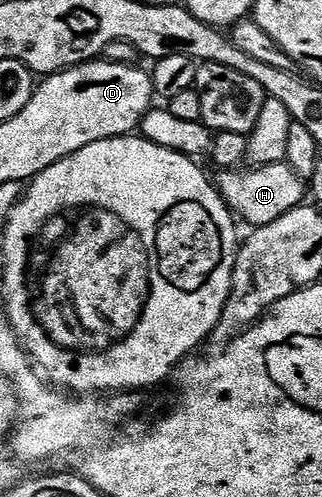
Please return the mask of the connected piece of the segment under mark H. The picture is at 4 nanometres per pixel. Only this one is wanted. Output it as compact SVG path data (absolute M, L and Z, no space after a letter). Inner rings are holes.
M276 161L274 165L249 167L246 170L246 173L241 173L242 171L218 172L215 184L226 205L242 222L245 220L249 227L275 223L279 215L291 211L296 205L306 200L306 178L295 175L295 171L291 171L291 167L284 161Z

